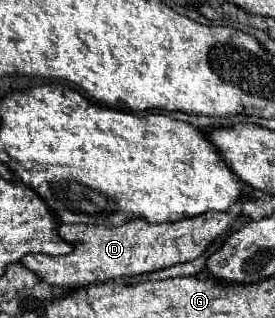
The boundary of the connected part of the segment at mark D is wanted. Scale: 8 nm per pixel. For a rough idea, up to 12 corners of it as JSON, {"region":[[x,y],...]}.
{"region":[[240,213],[120,227],[60,225],[70,255],[22,265],[50,285],[160,271],[198,259]]}

